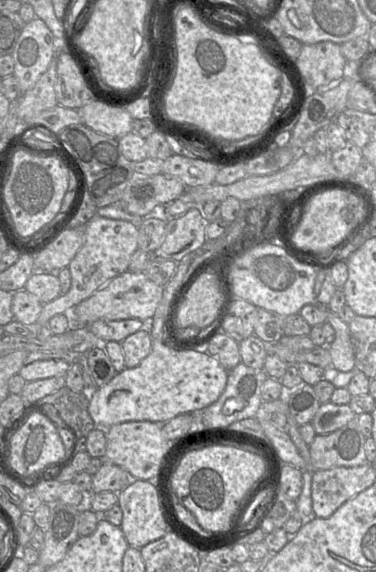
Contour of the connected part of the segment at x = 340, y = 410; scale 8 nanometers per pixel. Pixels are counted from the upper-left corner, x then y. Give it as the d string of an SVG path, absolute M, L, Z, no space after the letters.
M328 401L320 405L311 424L316 434L328 434L356 418L357 415L349 404L334 404Z

